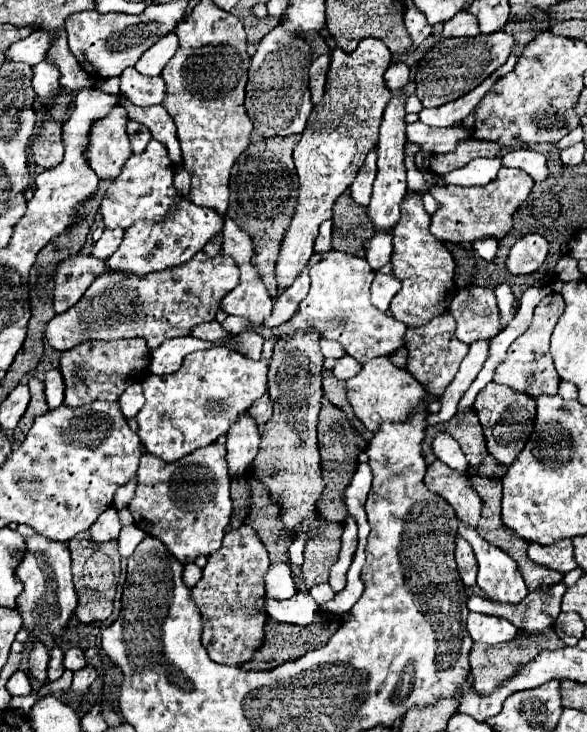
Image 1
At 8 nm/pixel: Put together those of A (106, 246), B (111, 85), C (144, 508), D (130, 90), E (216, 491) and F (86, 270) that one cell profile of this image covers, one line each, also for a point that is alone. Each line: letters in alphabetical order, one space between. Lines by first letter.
A
B
C E
D
F

